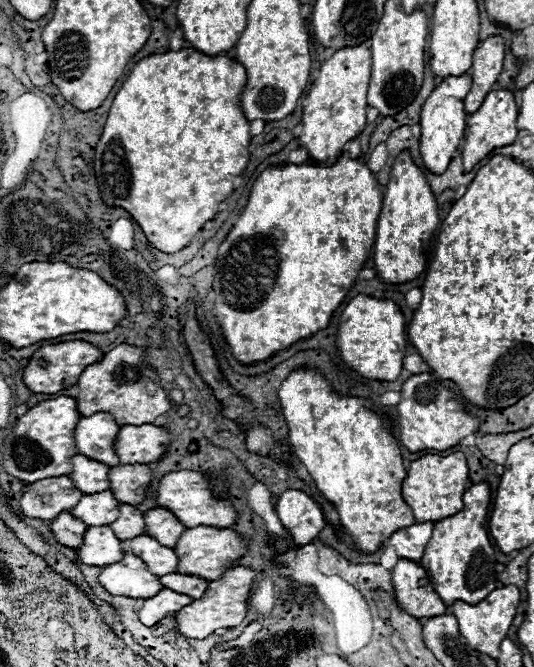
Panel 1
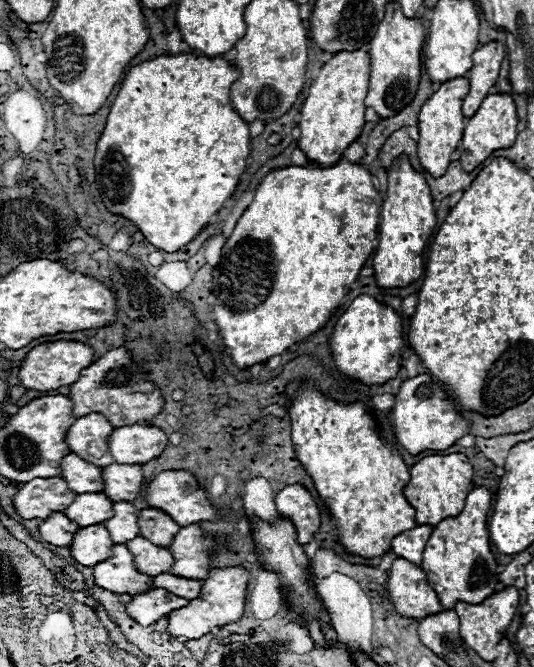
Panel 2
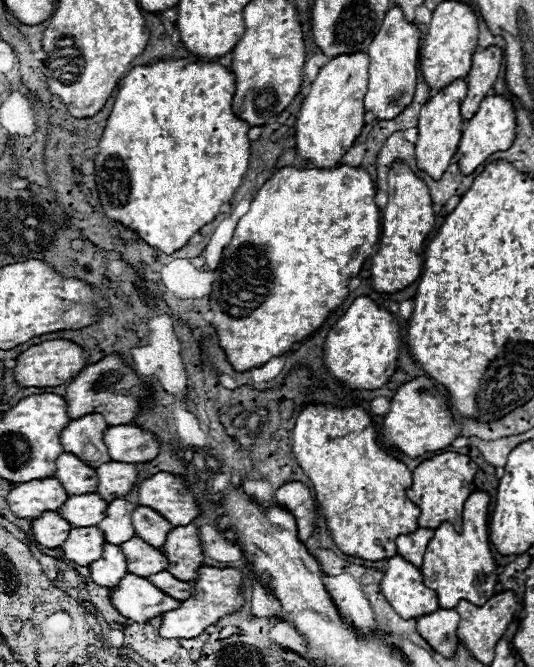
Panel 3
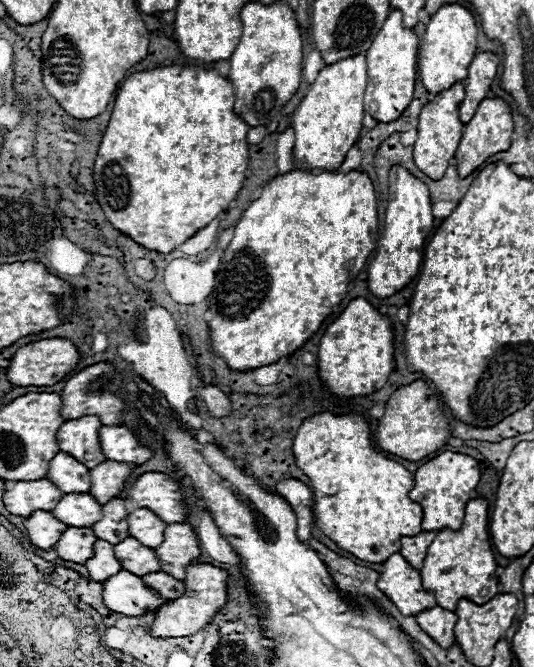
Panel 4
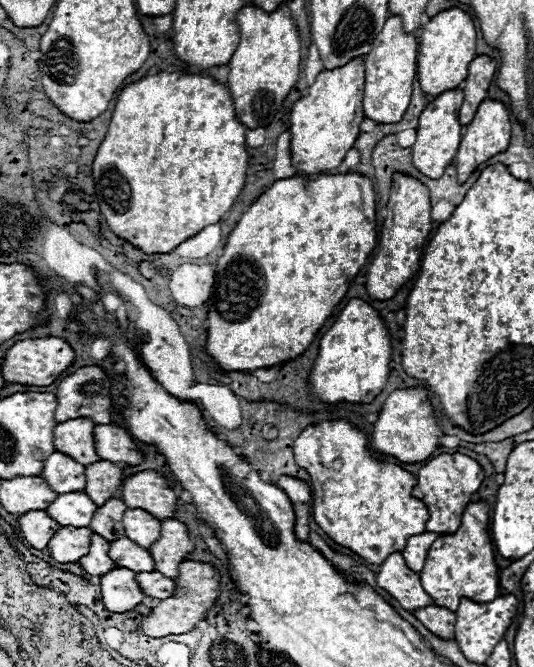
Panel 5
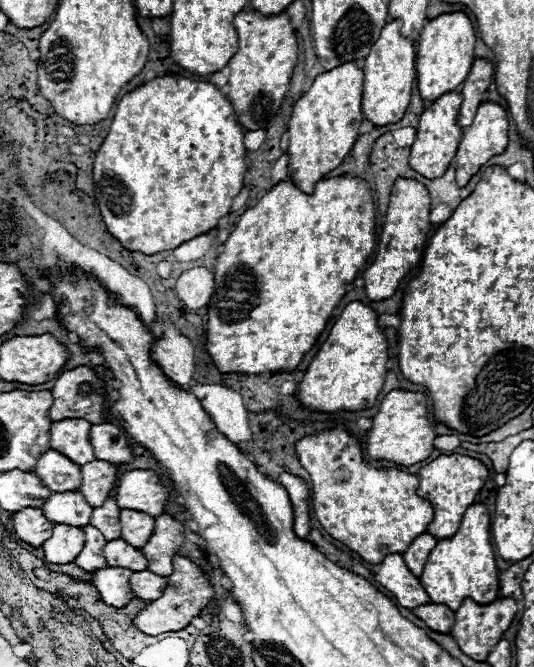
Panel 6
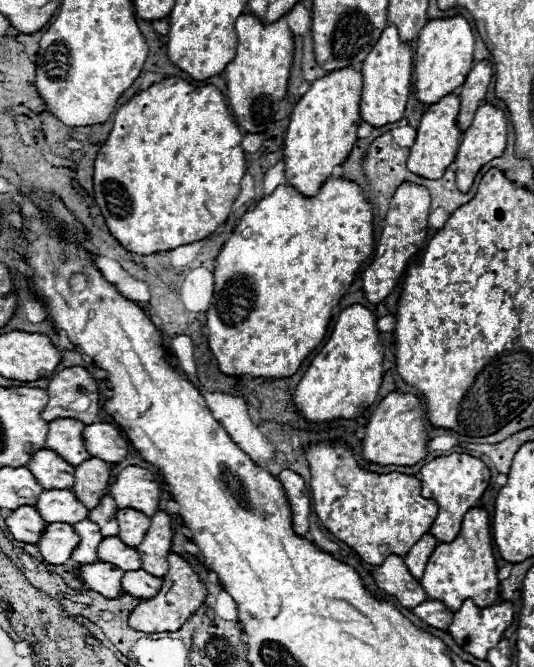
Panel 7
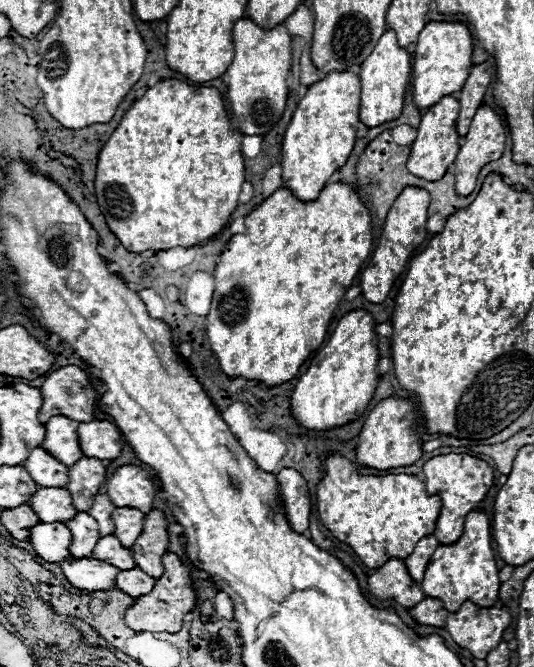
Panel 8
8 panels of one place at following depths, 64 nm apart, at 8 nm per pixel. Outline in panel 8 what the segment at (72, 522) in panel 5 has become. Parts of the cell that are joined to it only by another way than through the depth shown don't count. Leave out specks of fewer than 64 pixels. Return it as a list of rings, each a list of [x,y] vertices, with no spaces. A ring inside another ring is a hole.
[[[38,488],[30,496],[30,508],[40,522],[68,522],[78,512],[66,488]]]

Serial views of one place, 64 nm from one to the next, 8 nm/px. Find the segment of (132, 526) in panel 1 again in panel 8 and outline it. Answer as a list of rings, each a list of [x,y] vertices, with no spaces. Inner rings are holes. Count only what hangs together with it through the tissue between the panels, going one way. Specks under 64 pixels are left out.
[[[100,492],[100,494],[94,496],[94,504],[88,510],[88,514],[98,522],[100,536],[108,536],[108,534],[114,532],[112,510],[114,510],[114,504],[108,500],[108,496],[104,496],[104,492]]]

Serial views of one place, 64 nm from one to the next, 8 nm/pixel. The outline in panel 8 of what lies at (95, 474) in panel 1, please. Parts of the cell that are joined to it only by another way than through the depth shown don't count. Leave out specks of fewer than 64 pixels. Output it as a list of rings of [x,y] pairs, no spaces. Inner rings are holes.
[[[34,448],[22,464],[38,486],[64,488],[68,484],[68,466],[50,456],[44,448]]]

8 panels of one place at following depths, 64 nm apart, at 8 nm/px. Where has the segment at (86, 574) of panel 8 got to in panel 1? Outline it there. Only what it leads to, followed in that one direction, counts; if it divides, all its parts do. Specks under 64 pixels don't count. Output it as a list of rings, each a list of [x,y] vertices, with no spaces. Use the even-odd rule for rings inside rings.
[[[162,588],[156,596],[142,600],[142,606],[136,610],[136,614],[138,614],[138,620],[144,626],[154,626],[162,618],[176,614],[180,608],[188,606],[190,602],[192,602],[190,596],[184,596],[184,594],[172,592],[168,588]]]

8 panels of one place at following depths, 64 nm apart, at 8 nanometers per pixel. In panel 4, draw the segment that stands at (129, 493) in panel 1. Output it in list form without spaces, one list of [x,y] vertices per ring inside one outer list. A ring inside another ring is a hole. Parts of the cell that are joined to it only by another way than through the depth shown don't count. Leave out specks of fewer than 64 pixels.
[[[102,462],[98,466],[94,466],[90,470],[90,478],[92,478],[92,486],[90,486],[90,492],[96,502],[100,504],[106,504],[108,500],[116,498],[122,488],[124,488],[124,482],[128,480],[130,476],[130,464],[122,464],[122,462]]]

